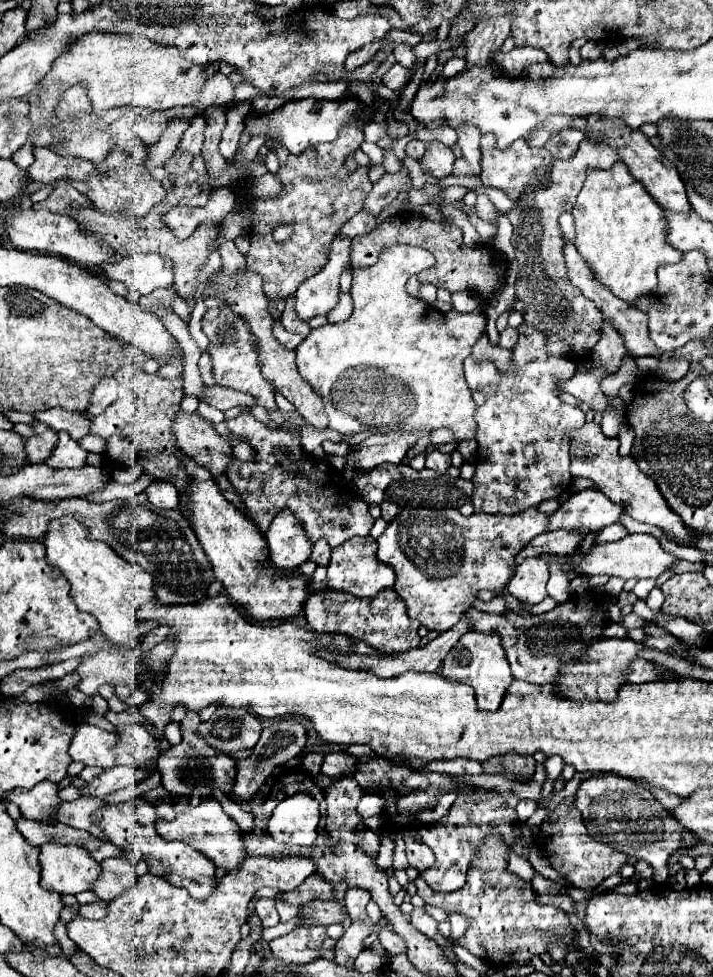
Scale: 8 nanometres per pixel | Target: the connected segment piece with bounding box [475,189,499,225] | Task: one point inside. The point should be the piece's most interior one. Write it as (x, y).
(486, 209)

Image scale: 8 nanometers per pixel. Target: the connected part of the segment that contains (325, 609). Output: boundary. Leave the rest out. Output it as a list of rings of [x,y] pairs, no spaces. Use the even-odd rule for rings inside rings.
[[[319,589],[315,595],[311,595],[311,599],[307,599],[305,617],[311,629],[317,633],[349,635],[365,641],[377,651],[409,651],[419,647],[421,641],[417,635],[419,622],[409,618],[403,599],[399,599],[393,589],[381,591],[375,599],[359,599],[335,589],[327,589],[327,595],[323,595],[323,589]]]

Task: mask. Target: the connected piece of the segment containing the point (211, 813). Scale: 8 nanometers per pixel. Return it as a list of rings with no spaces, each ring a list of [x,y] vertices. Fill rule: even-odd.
[[[207,798],[198,804],[191,804],[190,812],[181,812],[176,815],[175,821],[157,821],[157,831],[167,841],[183,841],[191,845],[195,851],[203,853],[207,859],[213,861],[217,869],[225,869],[225,873],[237,871],[245,857],[245,845],[243,845],[243,831],[222,809],[219,802],[214,798]]]

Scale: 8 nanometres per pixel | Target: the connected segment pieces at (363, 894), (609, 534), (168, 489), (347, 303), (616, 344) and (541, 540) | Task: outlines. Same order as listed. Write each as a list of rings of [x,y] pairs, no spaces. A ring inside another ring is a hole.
[[[359,887],[349,889],[347,895],[345,895],[345,907],[347,907],[347,911],[349,911],[349,917],[351,917],[353,921],[359,921],[359,919],[365,921],[365,919],[367,919],[365,907],[367,907],[369,901],[371,901],[369,891],[359,889]]]
[[[613,523],[611,527],[605,527],[603,531],[599,531],[599,539],[597,541],[619,541],[627,535],[629,531],[621,525],[621,523]]]
[[[155,481],[151,483],[145,493],[149,495],[149,501],[159,507],[159,509],[177,509],[179,505],[179,497],[177,497],[177,491],[171,483],[167,481]]]
[[[341,293],[341,295],[339,295],[337,307],[327,313],[327,323],[345,321],[345,319],[351,317],[351,313],[353,313],[353,299],[351,299],[349,293]]]
[[[605,319],[603,323],[603,333],[599,343],[593,349],[593,361],[603,365],[607,369],[607,375],[613,375],[619,371],[621,367],[621,359],[627,353],[621,335],[617,333],[617,329],[611,325],[611,321]]]
[[[547,531],[531,539],[529,545],[525,545],[517,559],[515,567],[527,559],[527,557],[543,557],[543,555],[569,555],[579,543],[583,541],[581,535],[567,535],[567,531]]]

